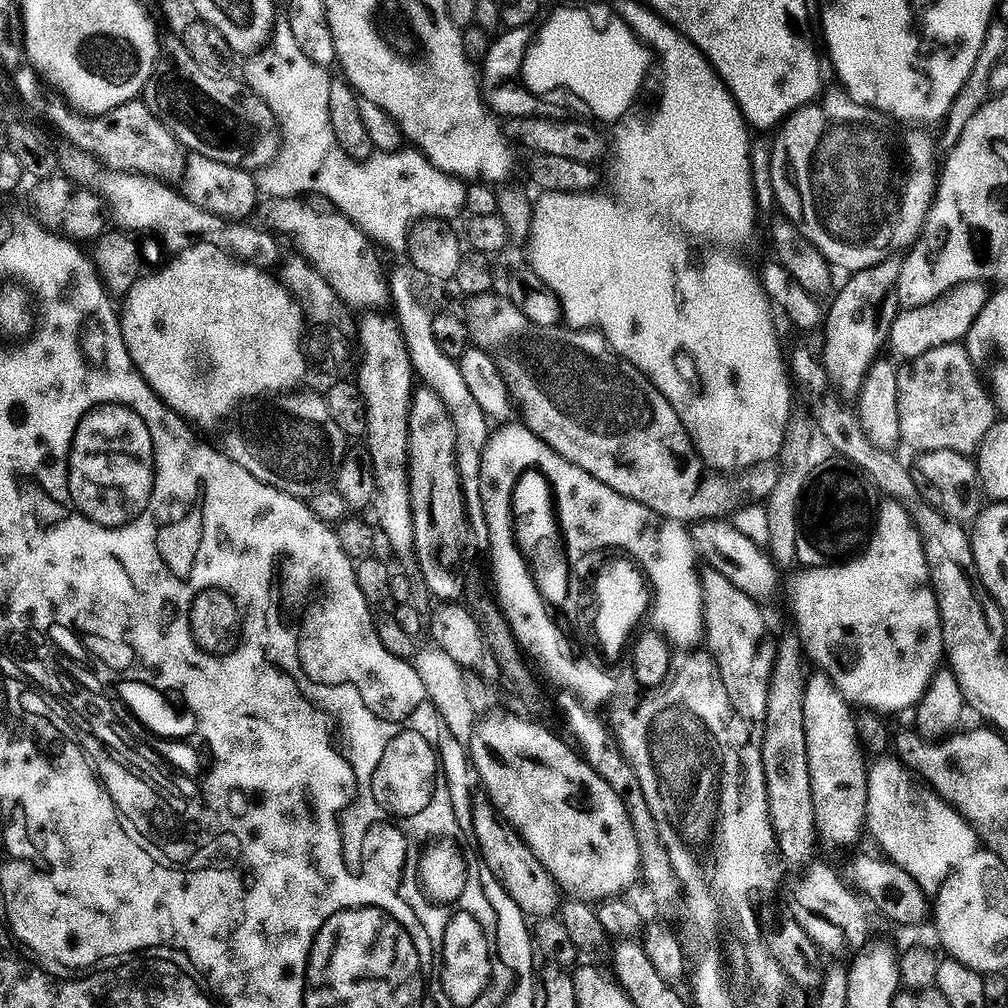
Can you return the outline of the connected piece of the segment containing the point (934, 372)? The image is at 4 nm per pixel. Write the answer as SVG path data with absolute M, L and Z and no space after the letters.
M963 343L938 346L937 349L918 357L909 368L912 369L909 370L908 377L900 380L900 393L897 398L901 441L908 443L916 454L934 451L975 453L988 431L997 424L998 405L986 387L976 363L970 358L967 347Z

